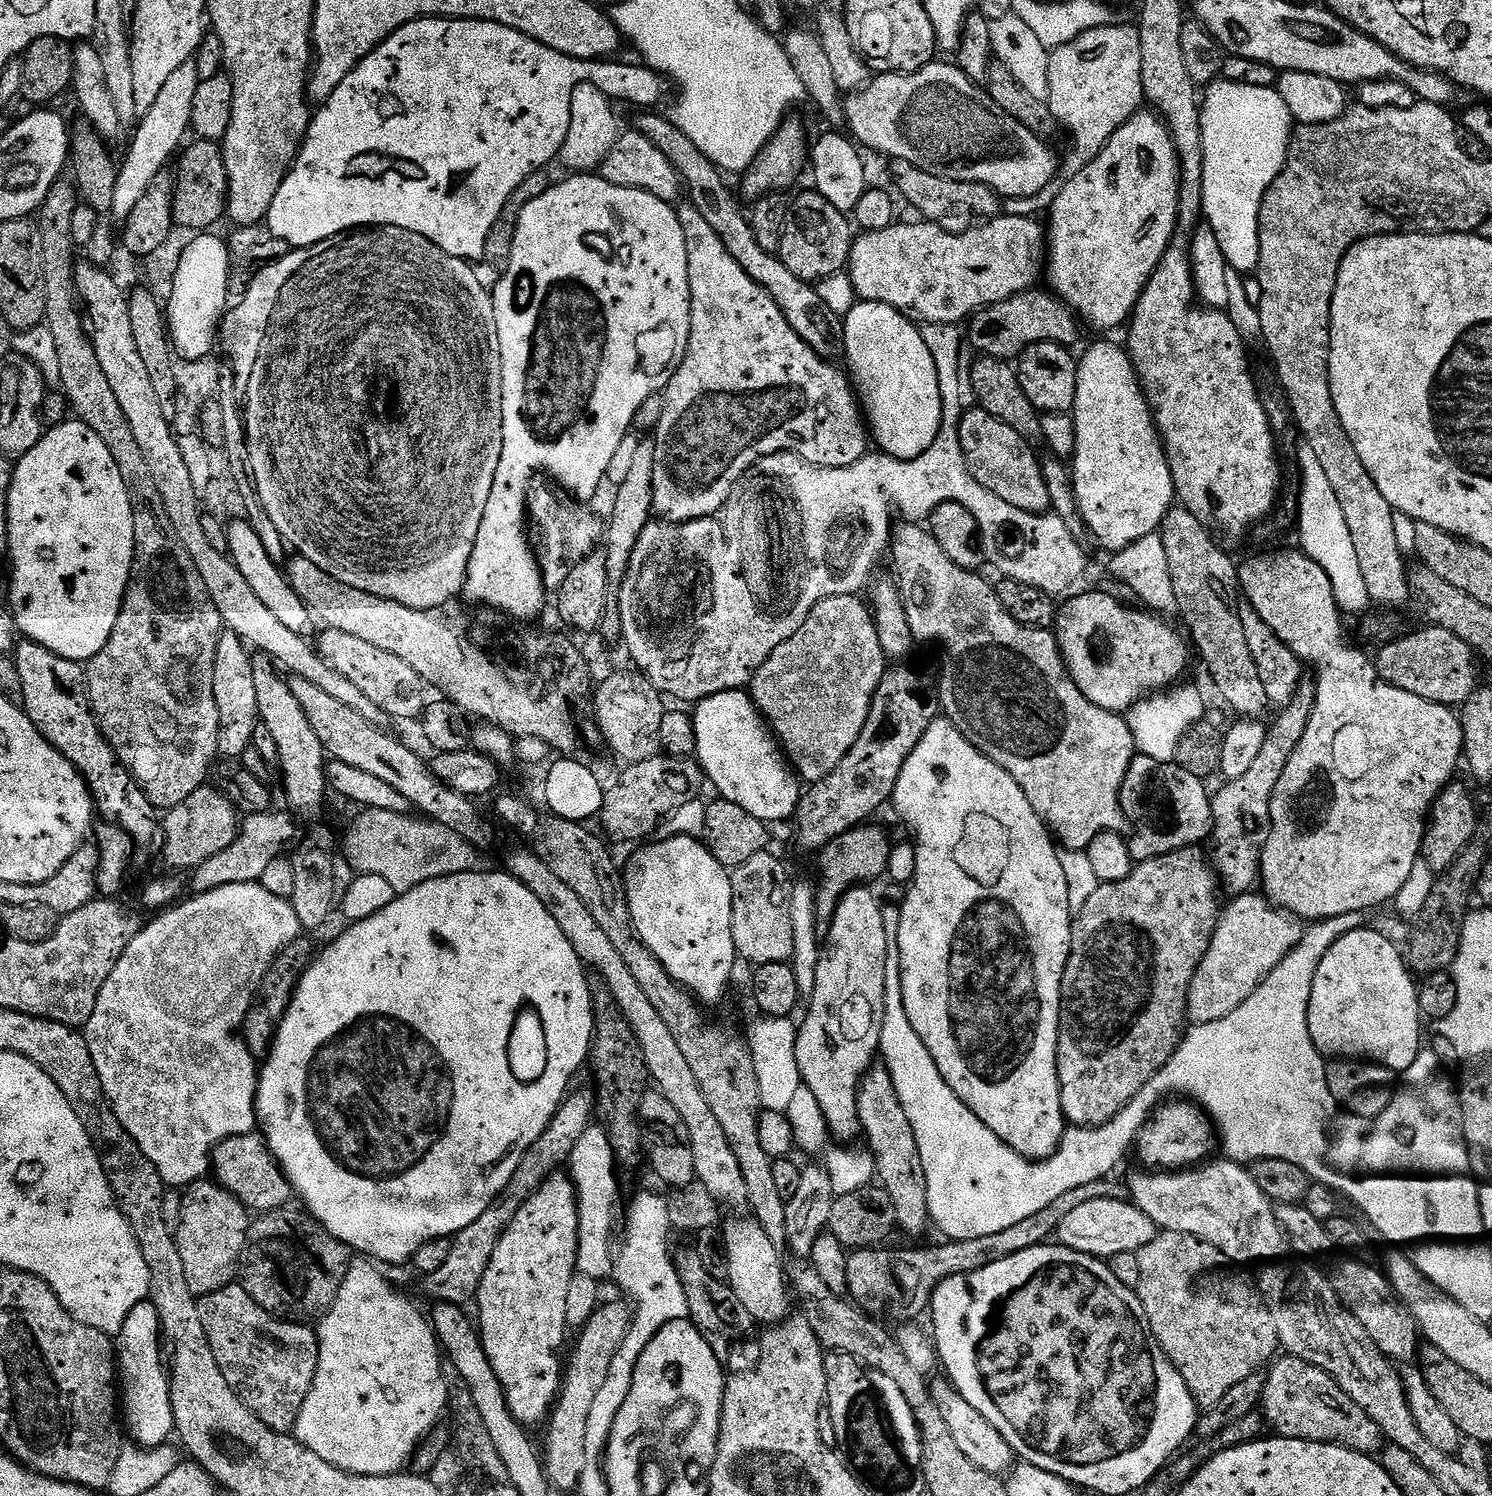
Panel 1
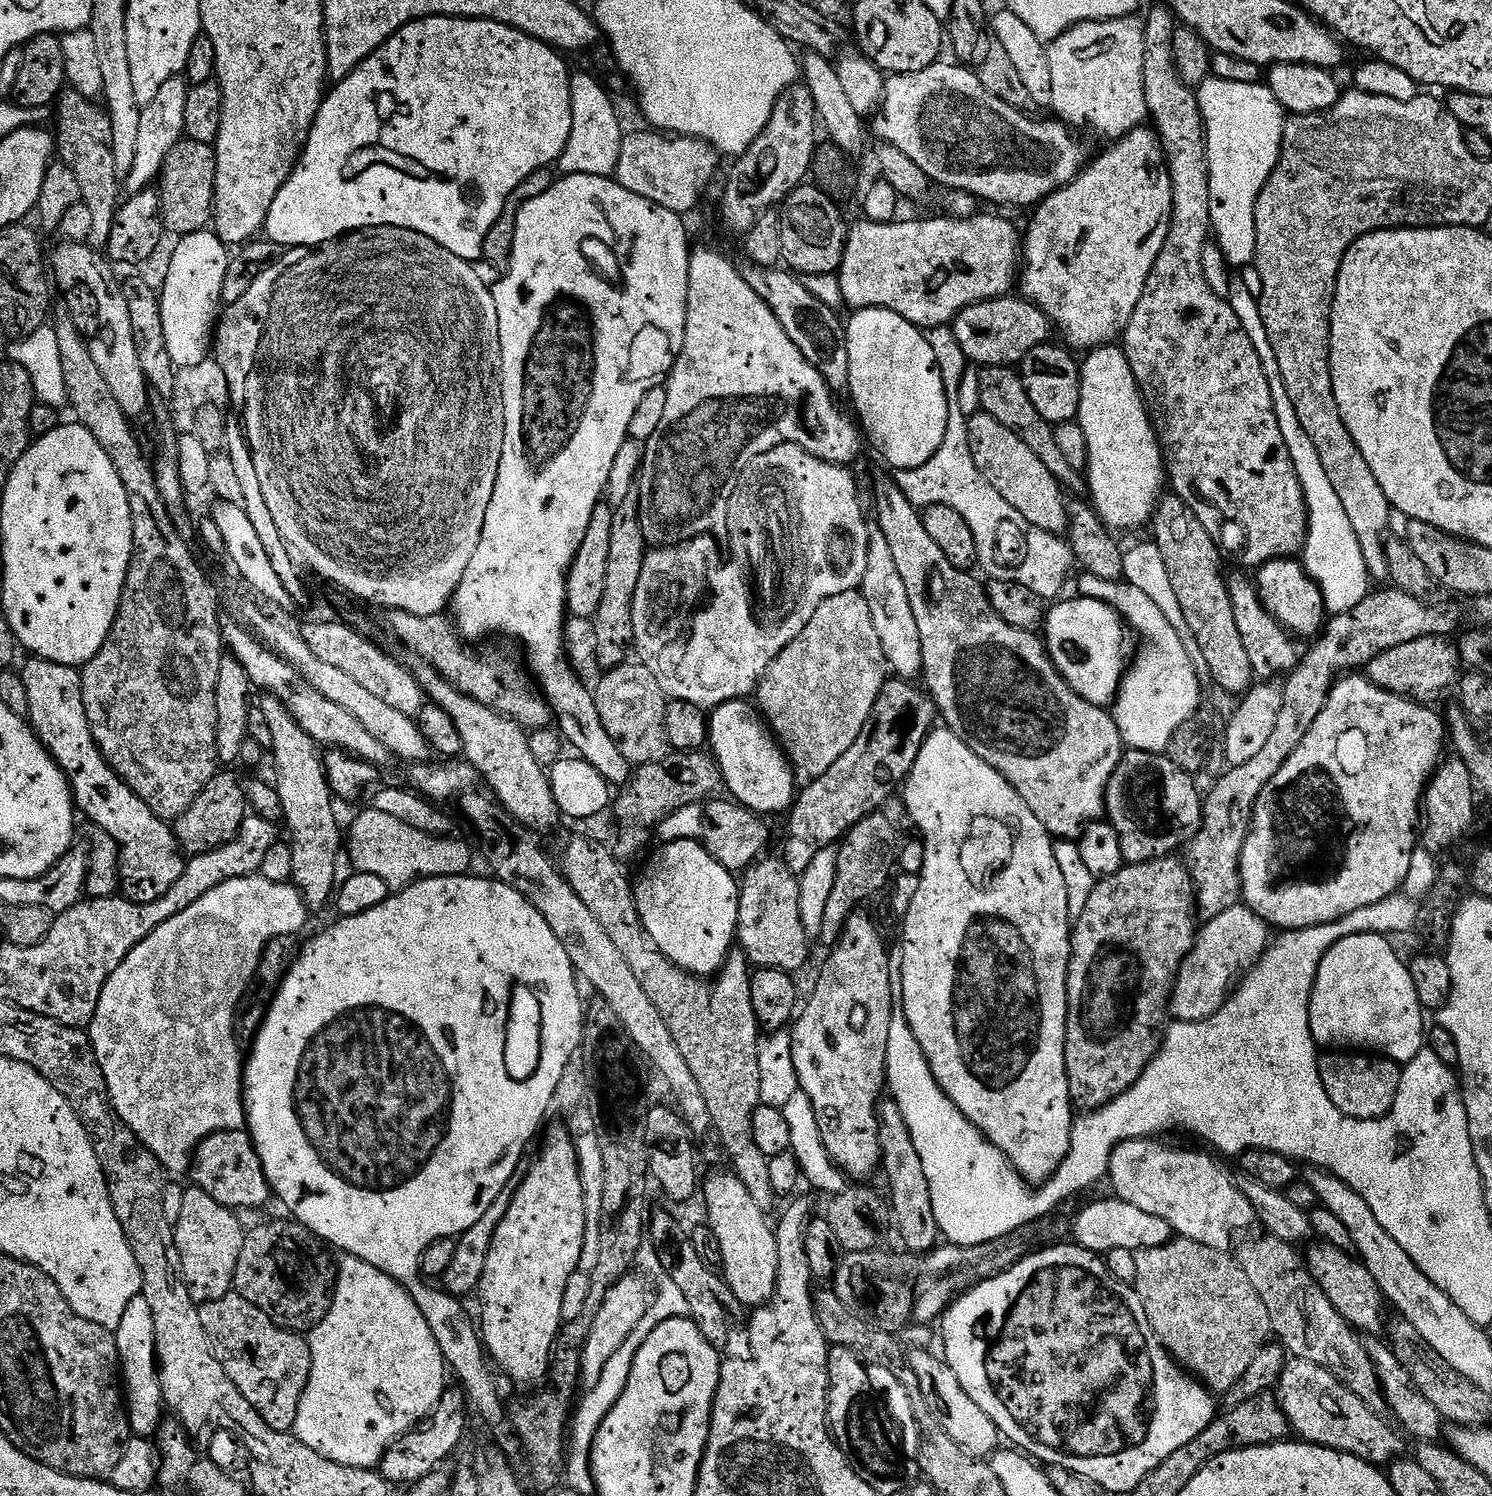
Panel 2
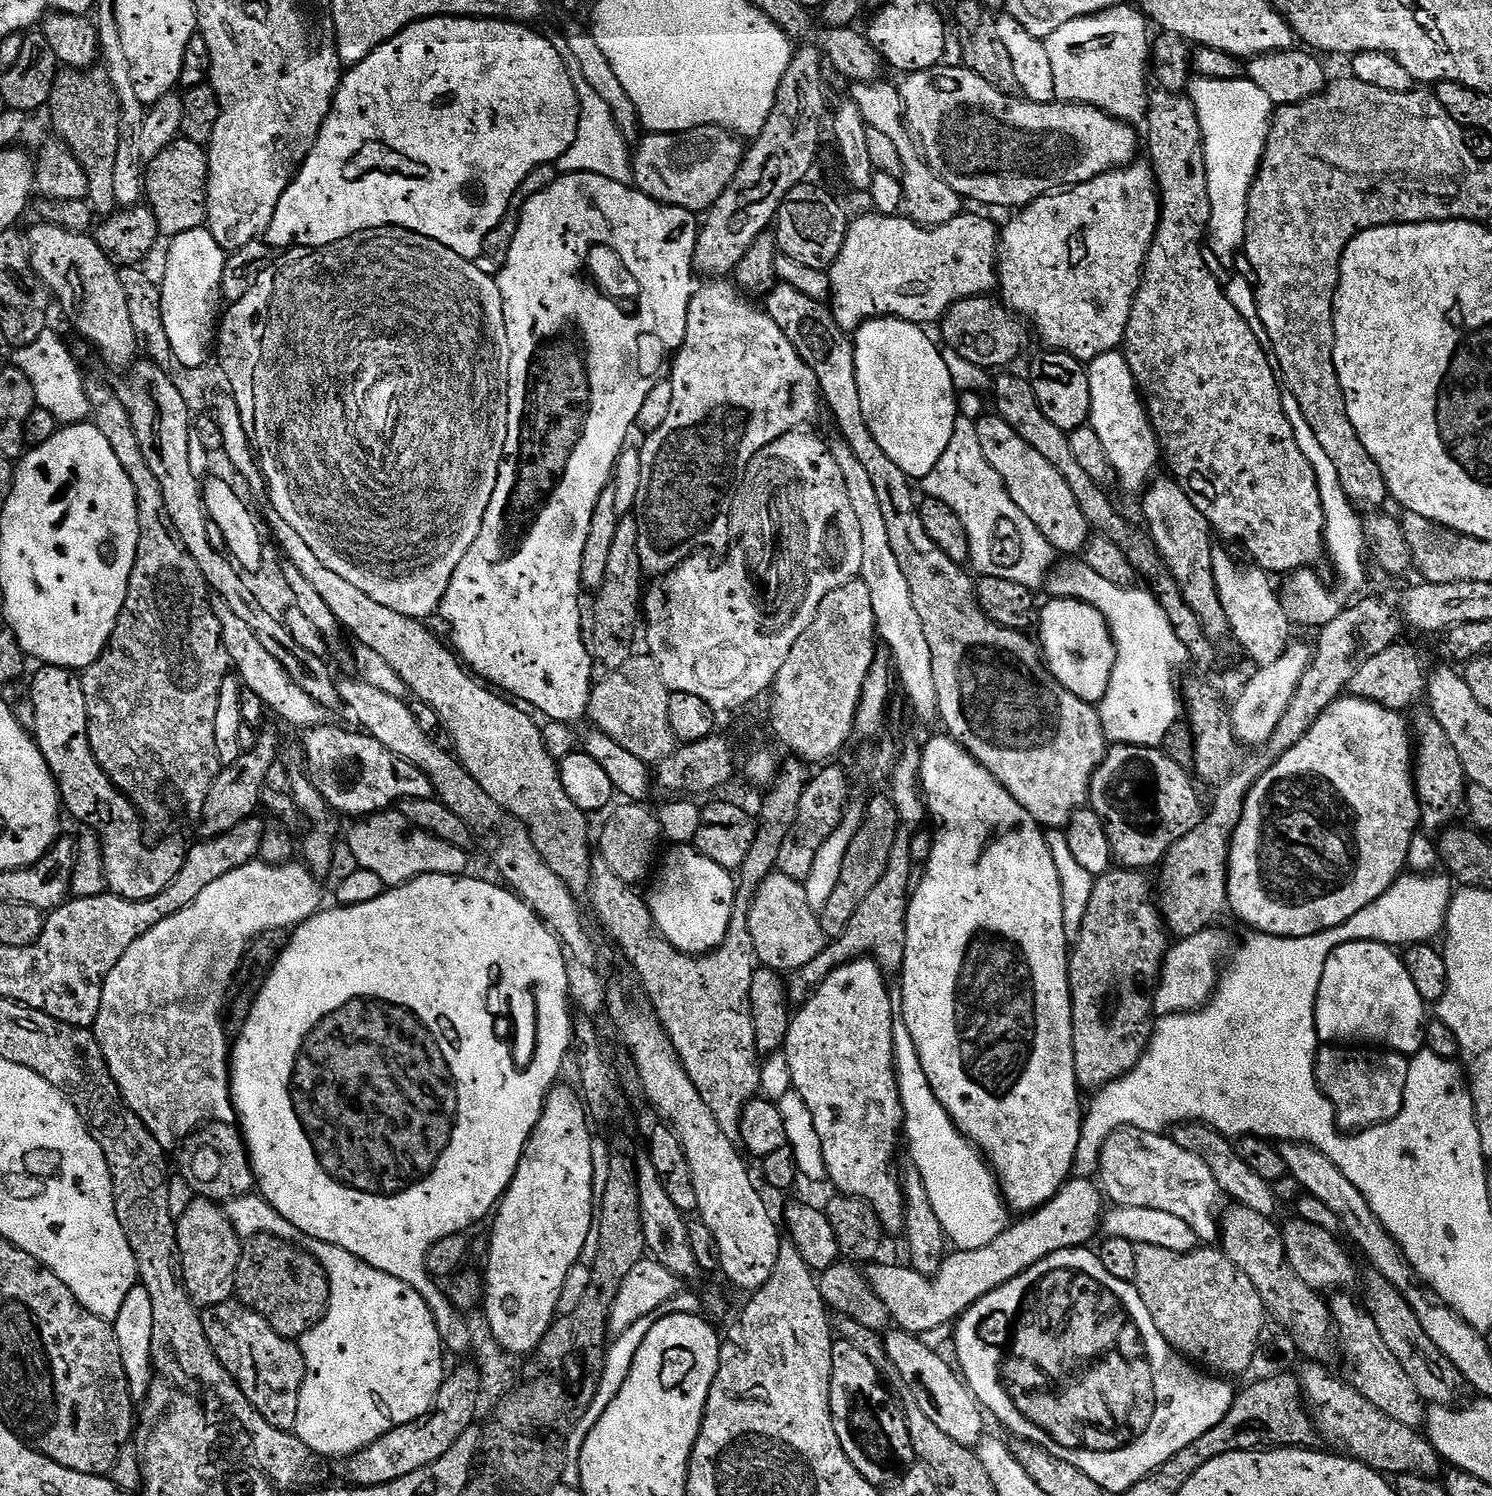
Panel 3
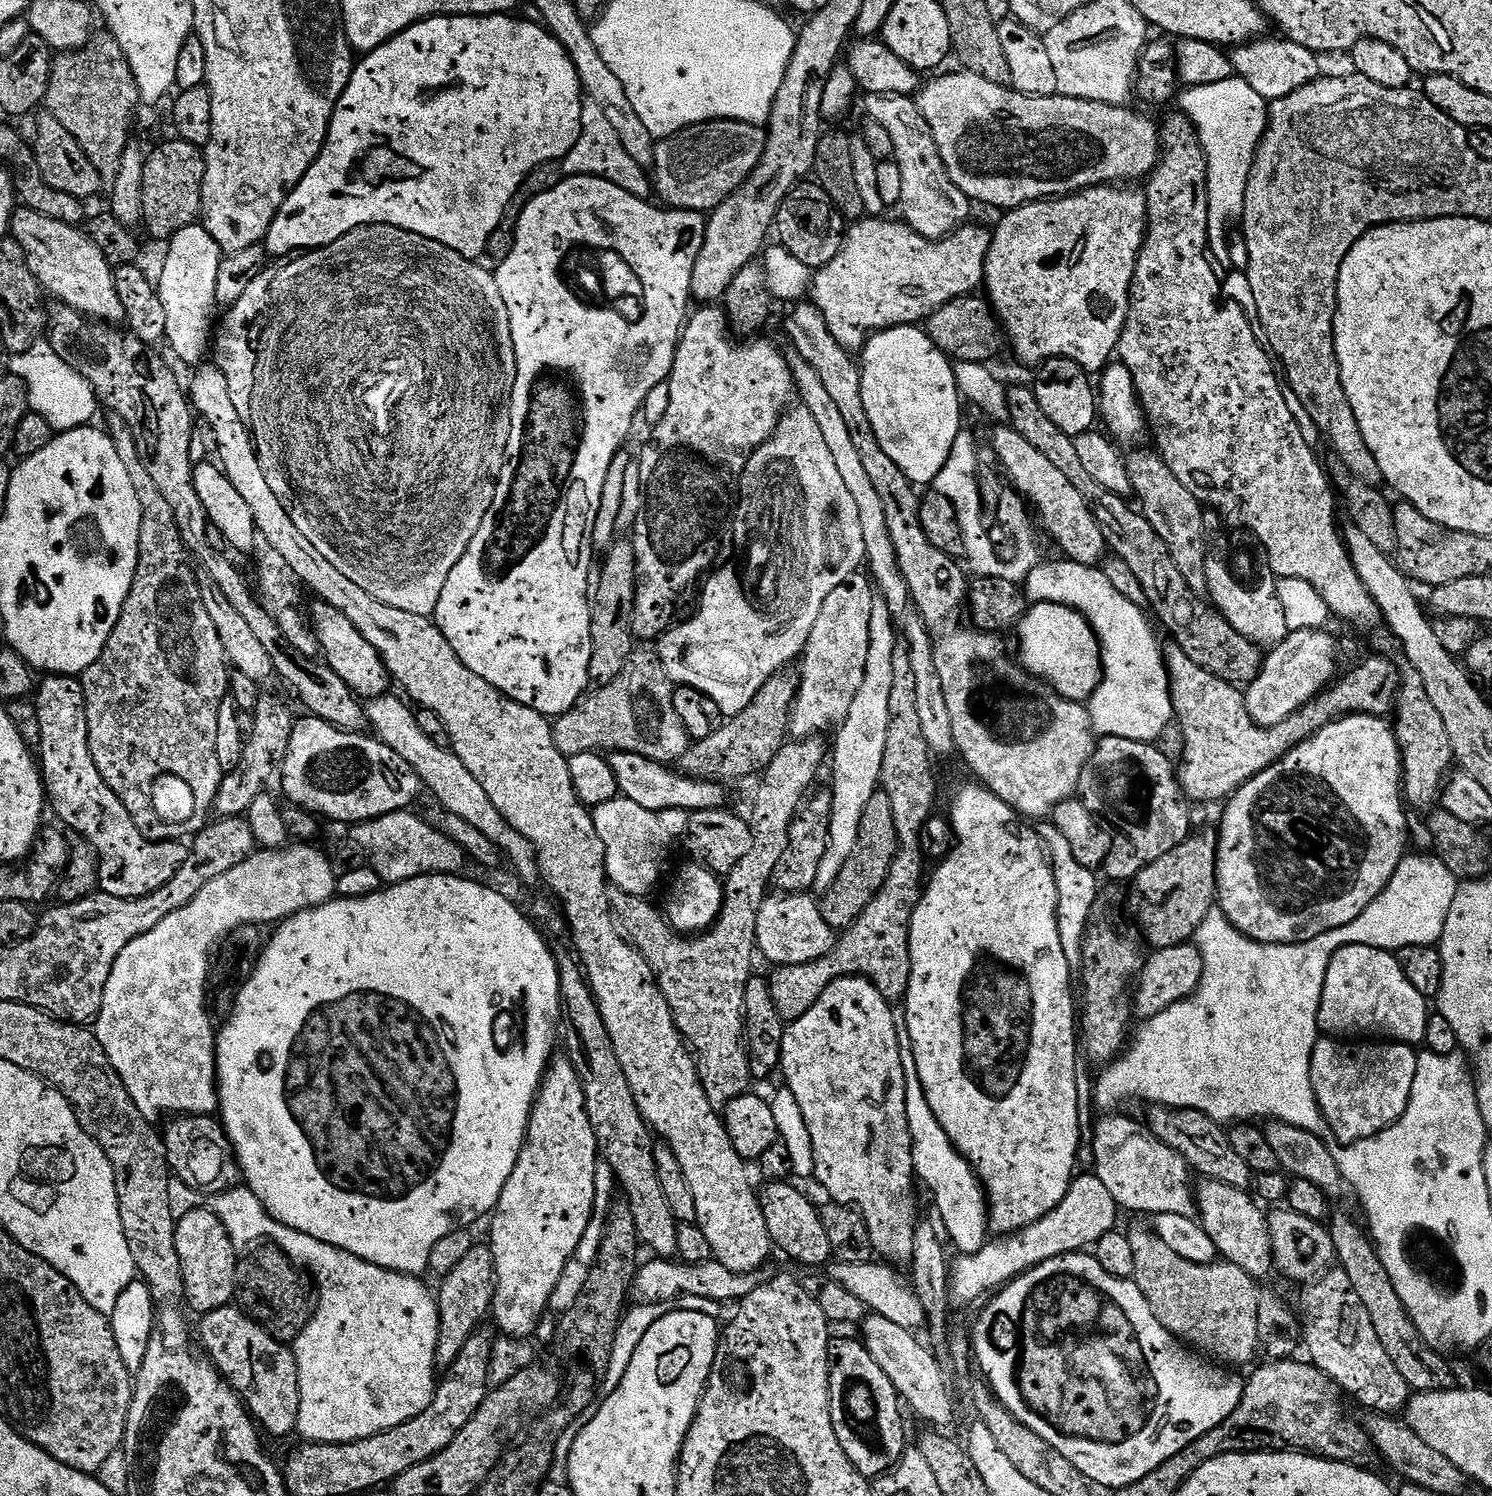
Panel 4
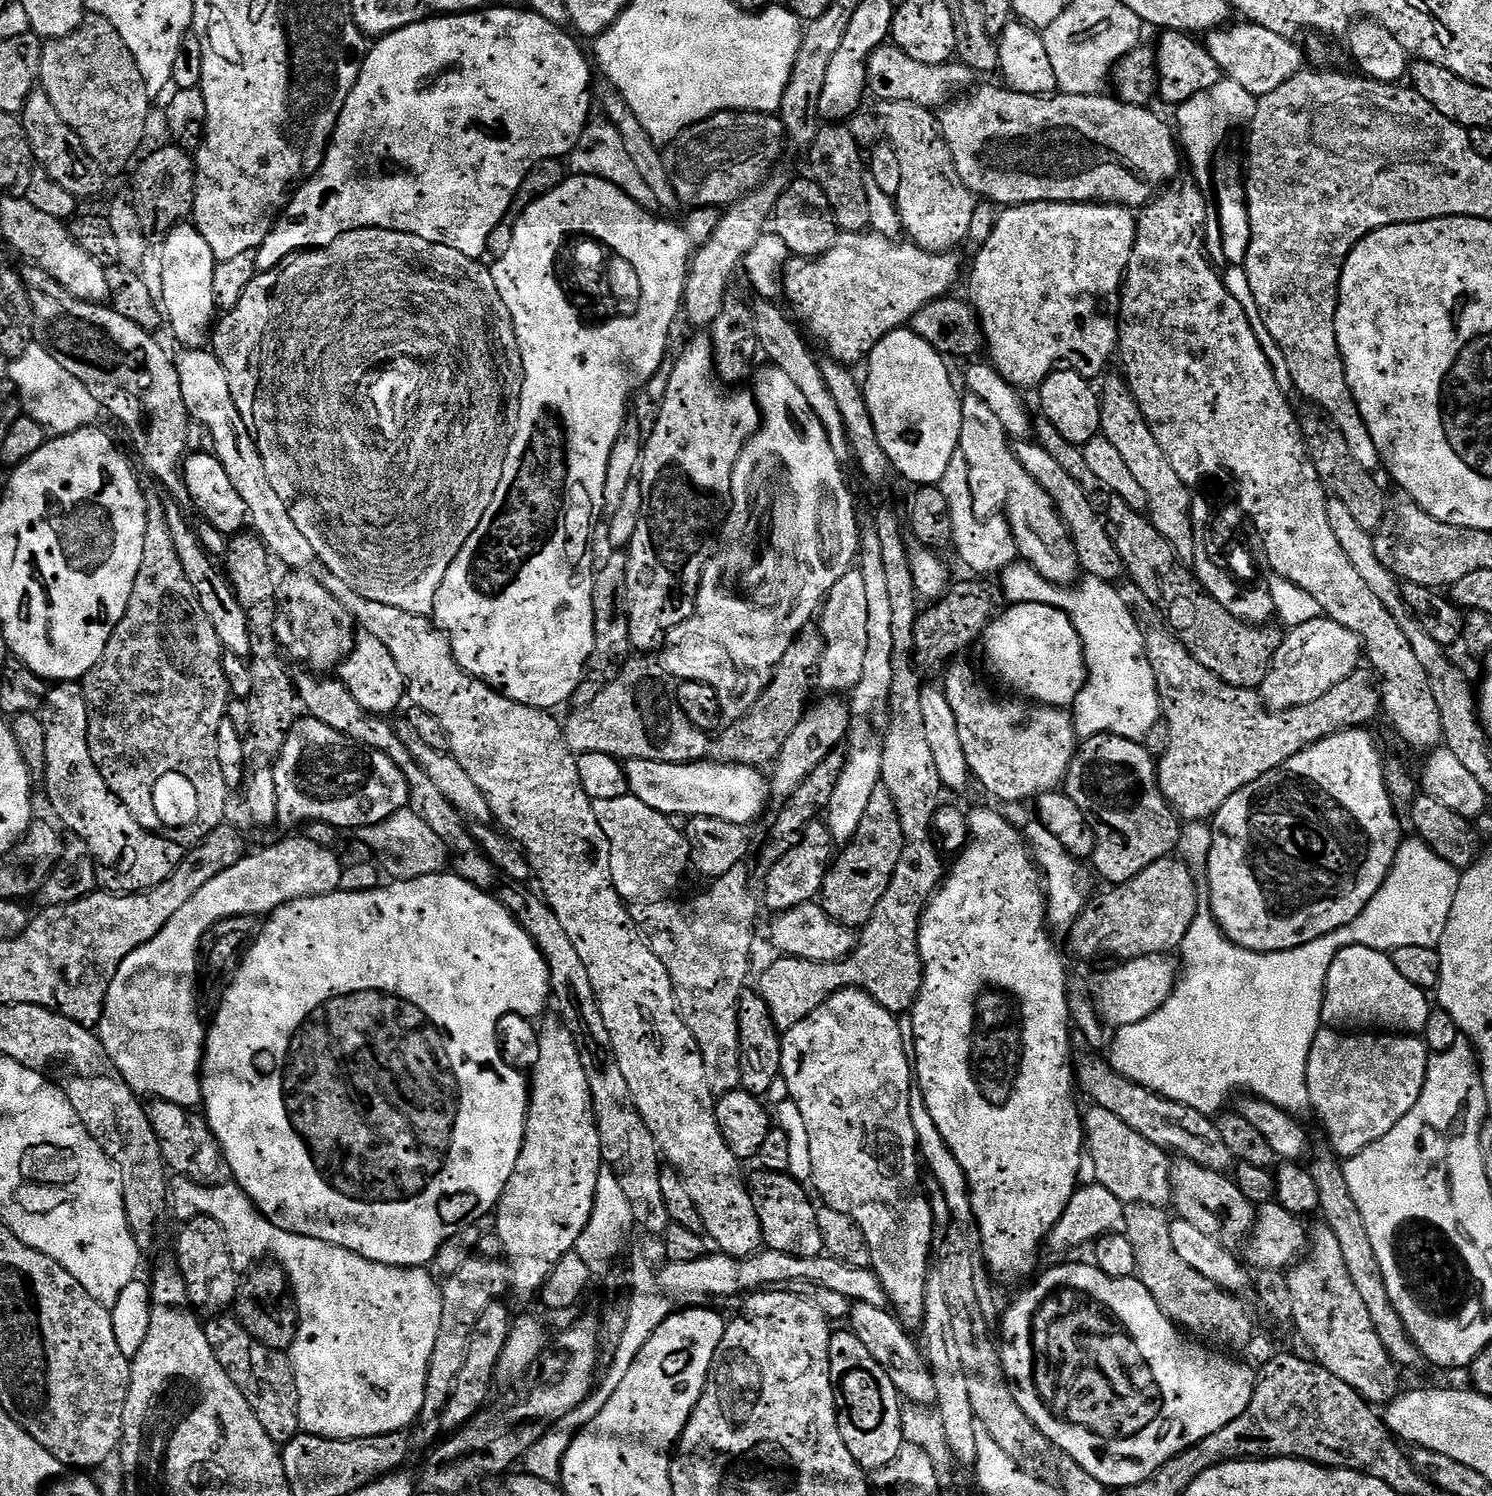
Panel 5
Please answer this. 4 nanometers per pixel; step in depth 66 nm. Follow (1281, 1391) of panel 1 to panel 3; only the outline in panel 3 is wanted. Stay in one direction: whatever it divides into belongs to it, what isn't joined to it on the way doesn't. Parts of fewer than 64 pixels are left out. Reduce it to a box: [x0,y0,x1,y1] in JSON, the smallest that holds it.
[1298,1362,1441,1480]

